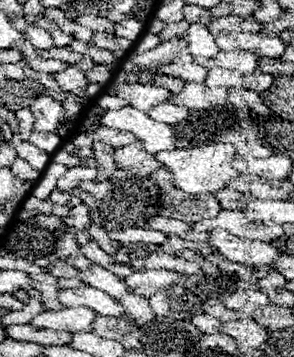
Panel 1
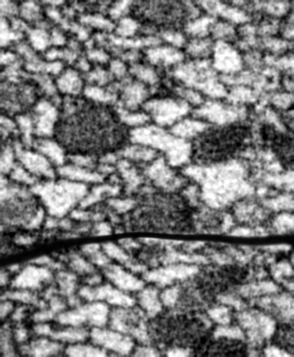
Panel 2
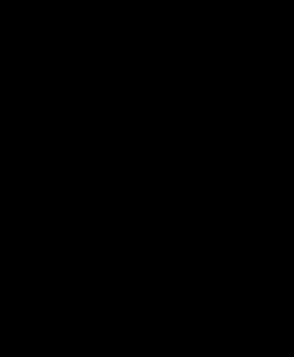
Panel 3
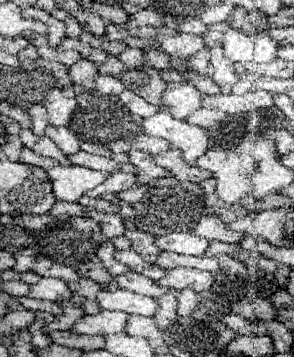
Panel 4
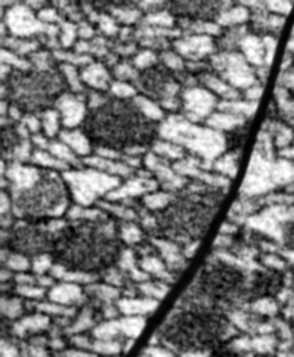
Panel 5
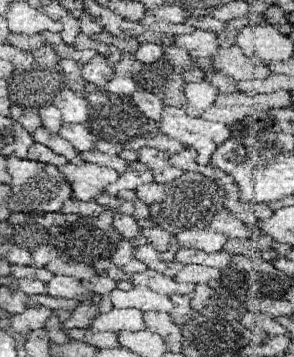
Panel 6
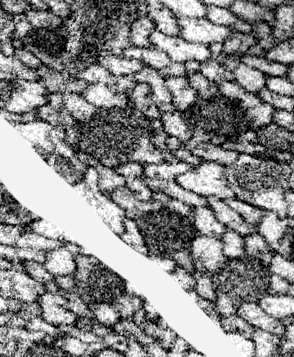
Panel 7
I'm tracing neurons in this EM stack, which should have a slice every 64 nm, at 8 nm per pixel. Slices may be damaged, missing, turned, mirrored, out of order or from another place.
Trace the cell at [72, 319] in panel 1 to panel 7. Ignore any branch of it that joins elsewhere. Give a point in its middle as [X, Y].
[202, 30]

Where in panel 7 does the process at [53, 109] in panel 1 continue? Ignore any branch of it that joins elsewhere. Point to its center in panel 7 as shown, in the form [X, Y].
[209, 249]

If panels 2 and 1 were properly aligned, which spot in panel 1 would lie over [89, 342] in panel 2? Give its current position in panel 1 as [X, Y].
[81, 345]

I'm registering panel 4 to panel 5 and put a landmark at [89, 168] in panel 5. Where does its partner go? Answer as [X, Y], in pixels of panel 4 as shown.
[82, 164]

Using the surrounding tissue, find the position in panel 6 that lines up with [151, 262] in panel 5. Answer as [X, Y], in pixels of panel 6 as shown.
[136, 254]

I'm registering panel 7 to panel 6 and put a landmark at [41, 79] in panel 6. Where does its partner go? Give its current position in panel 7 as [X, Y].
[241, 287]

